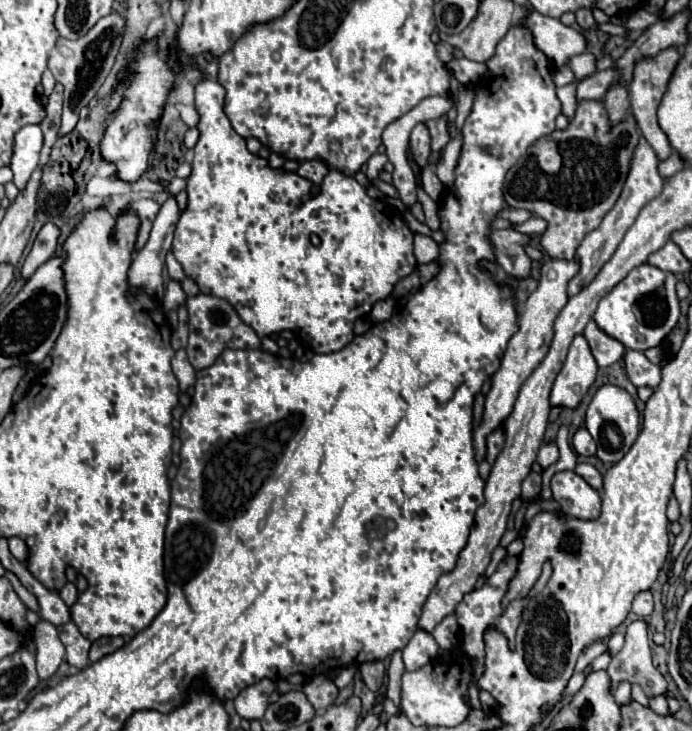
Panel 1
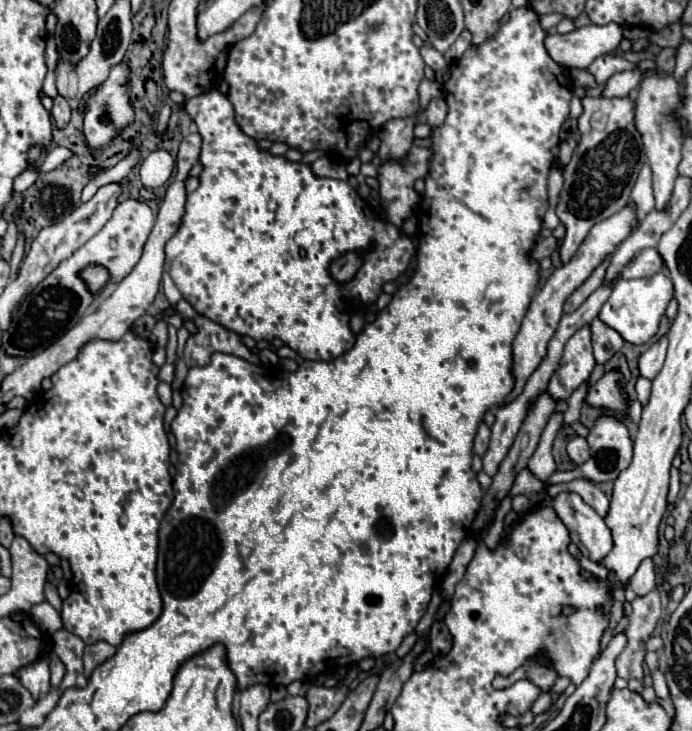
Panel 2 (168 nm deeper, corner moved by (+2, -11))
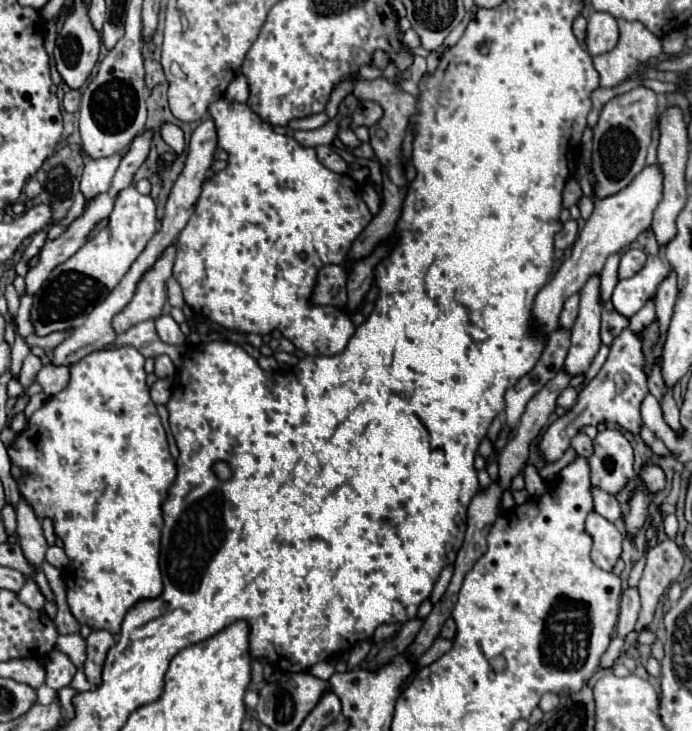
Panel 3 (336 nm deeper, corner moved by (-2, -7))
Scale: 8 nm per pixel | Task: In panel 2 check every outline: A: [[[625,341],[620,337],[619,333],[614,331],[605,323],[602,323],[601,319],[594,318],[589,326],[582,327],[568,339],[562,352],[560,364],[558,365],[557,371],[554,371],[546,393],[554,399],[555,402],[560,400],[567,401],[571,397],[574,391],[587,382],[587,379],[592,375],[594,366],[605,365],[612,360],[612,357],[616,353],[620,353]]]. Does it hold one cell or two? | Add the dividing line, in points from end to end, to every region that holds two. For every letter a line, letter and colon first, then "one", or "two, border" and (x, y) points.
A: two, border (589, 325), (593, 359), (597, 363)

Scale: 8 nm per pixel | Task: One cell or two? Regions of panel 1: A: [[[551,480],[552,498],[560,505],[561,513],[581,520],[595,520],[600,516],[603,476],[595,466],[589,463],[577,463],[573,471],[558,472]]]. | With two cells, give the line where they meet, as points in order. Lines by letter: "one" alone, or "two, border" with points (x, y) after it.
A: two, border (573, 471), (587, 482), (600, 493)

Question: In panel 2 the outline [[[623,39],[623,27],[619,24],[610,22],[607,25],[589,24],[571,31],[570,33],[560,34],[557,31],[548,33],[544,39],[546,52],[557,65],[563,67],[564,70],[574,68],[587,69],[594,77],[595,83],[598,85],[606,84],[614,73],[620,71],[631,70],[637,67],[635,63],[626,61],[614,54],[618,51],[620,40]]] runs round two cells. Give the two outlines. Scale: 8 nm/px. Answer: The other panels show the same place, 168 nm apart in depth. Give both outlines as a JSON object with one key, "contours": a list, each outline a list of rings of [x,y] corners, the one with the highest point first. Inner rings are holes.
{"contours":[[[[610,22],[607,25],[589,24],[560,34],[548,33],[544,39],[546,52],[564,70],[587,69],[596,58],[616,53],[623,39],[623,27]]],[[[611,53],[603,55],[595,59],[595,61],[587,67],[588,72],[594,77],[595,83],[598,85],[606,84],[614,73],[620,71],[626,71],[636,68],[635,63],[626,61],[625,58],[621,58],[618,55]]]]}

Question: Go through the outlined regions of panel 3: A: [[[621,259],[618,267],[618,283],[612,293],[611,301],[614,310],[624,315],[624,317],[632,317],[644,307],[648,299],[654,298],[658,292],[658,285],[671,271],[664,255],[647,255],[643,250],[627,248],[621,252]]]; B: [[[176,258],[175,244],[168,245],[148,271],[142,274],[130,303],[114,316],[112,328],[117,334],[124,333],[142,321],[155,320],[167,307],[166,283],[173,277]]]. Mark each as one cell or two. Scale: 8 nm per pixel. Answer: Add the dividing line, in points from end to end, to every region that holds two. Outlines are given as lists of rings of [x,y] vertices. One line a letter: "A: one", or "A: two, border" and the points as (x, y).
A: two, border (647, 255), (644, 264), (639, 270), (628, 278), (618, 280)
B: one

